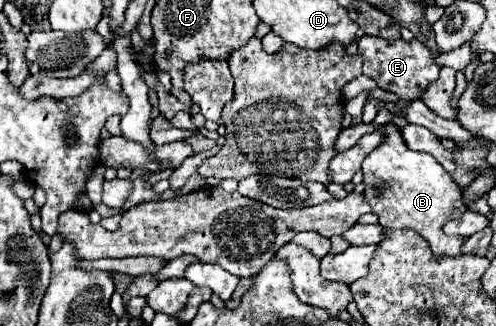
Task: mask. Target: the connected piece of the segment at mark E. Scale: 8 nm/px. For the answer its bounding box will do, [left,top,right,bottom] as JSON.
[359,35,439,97]

